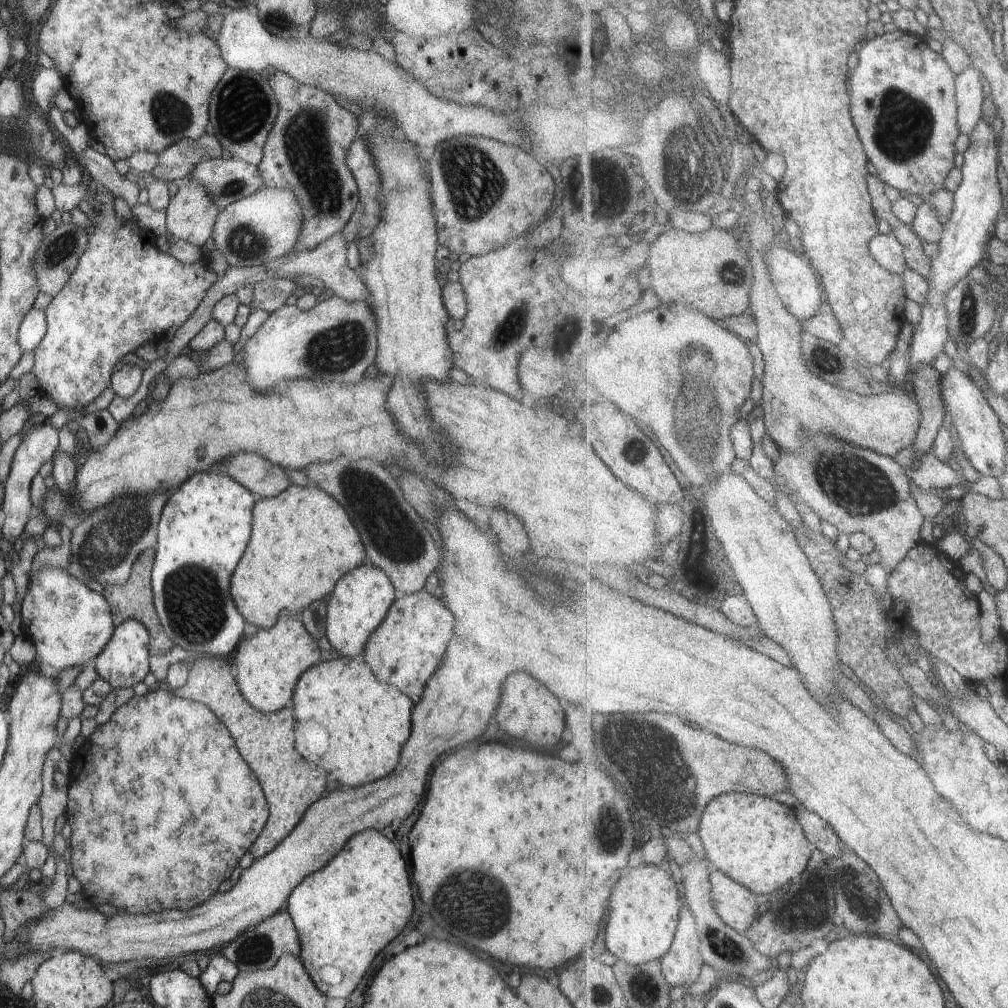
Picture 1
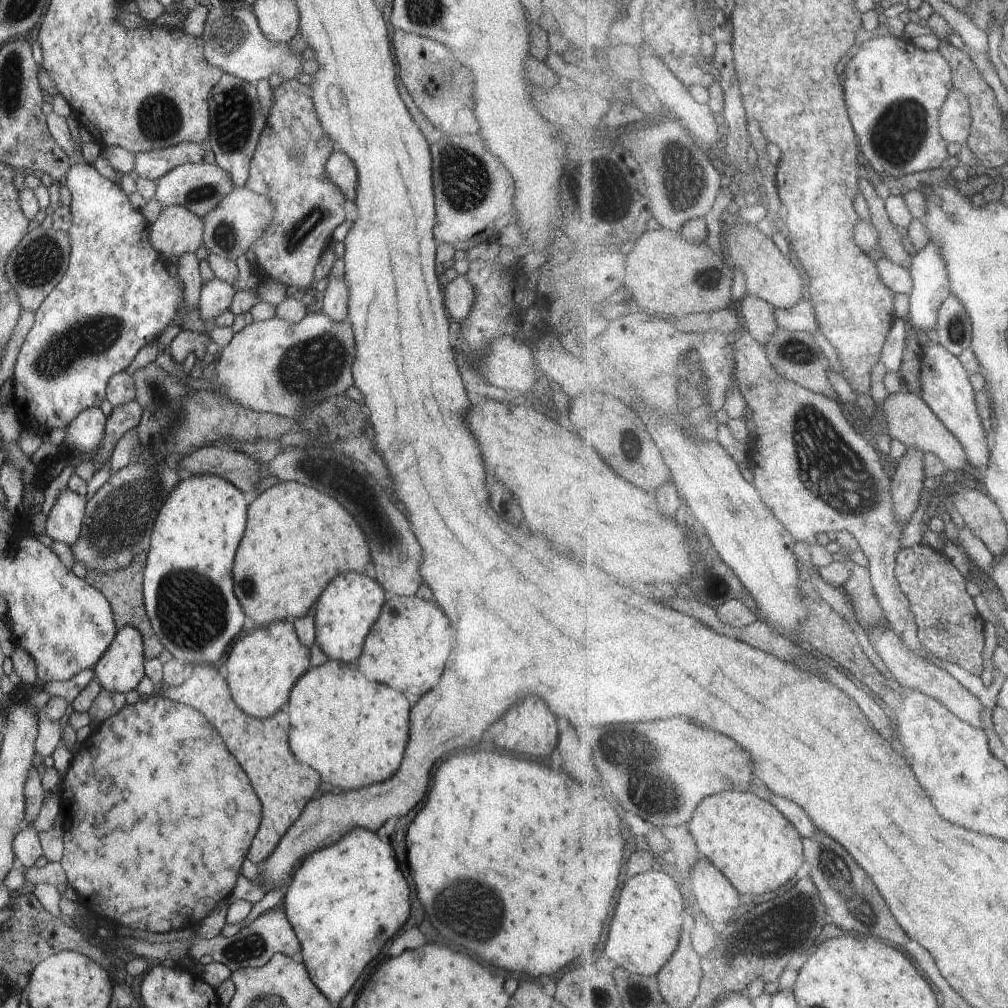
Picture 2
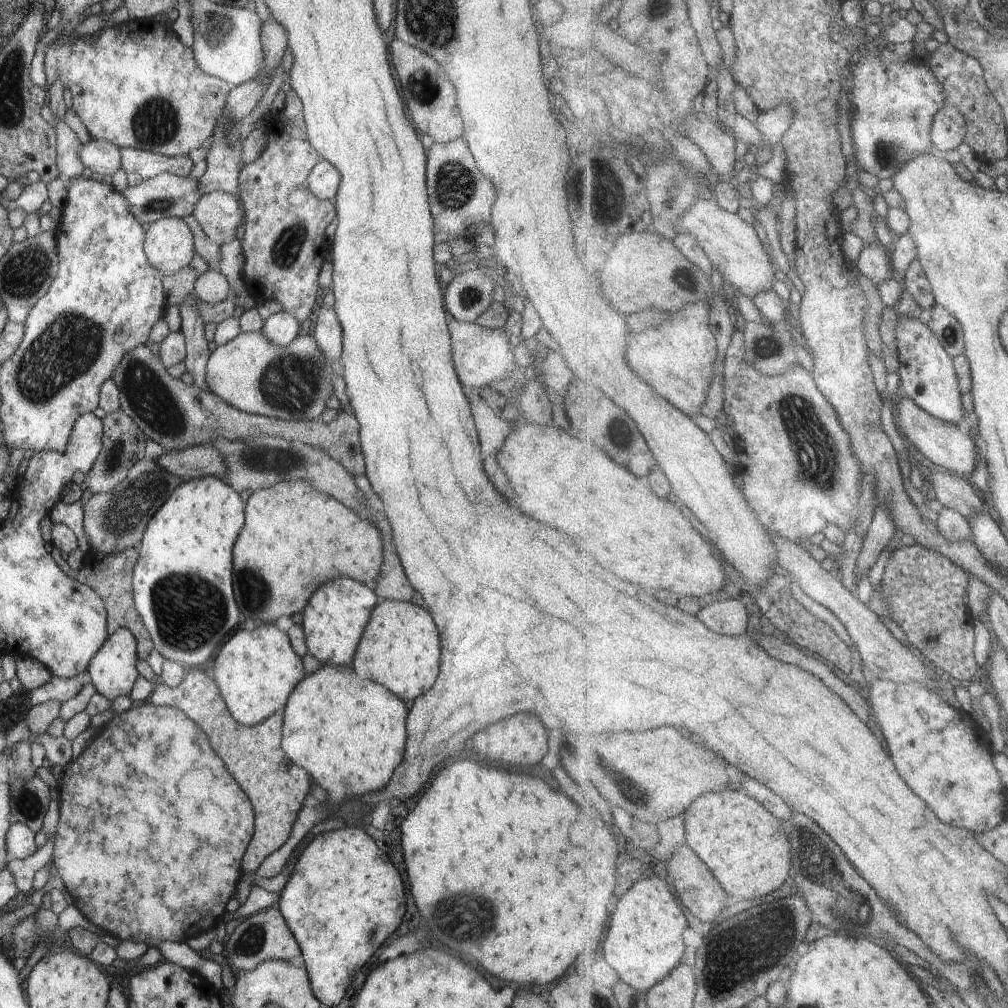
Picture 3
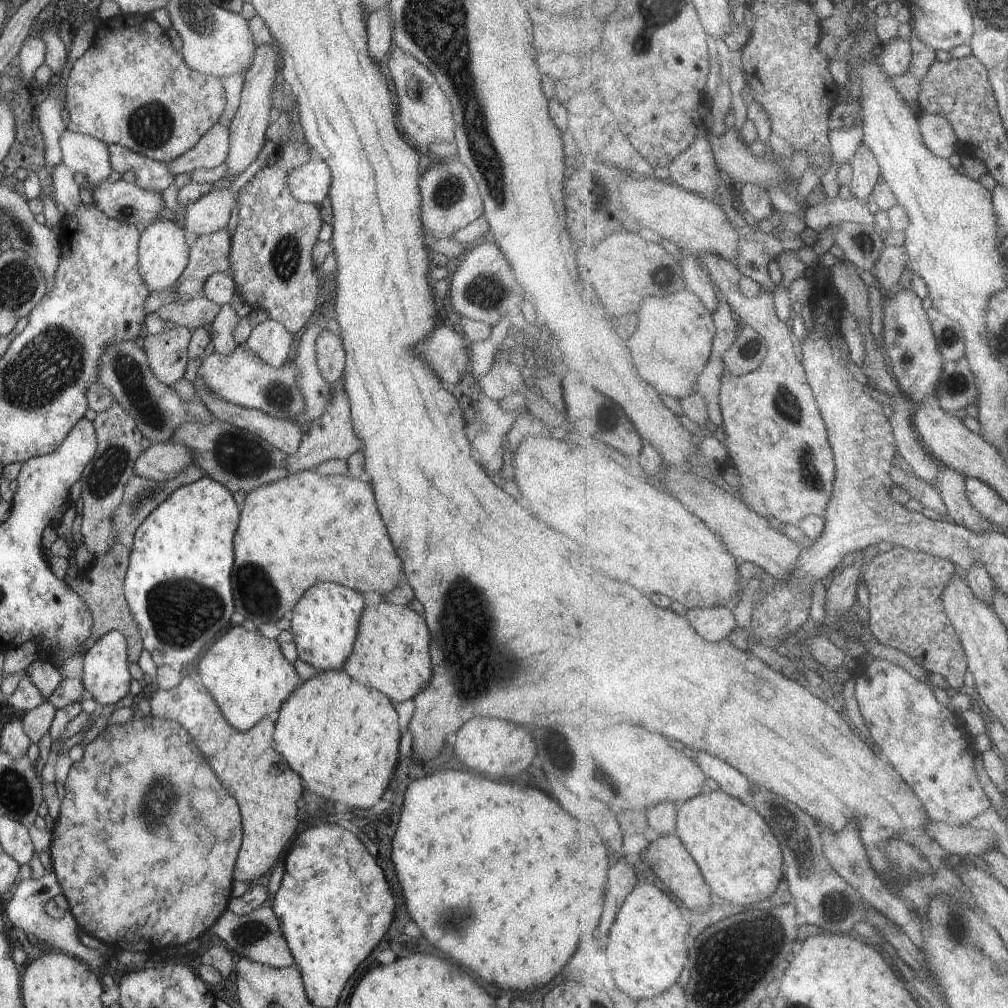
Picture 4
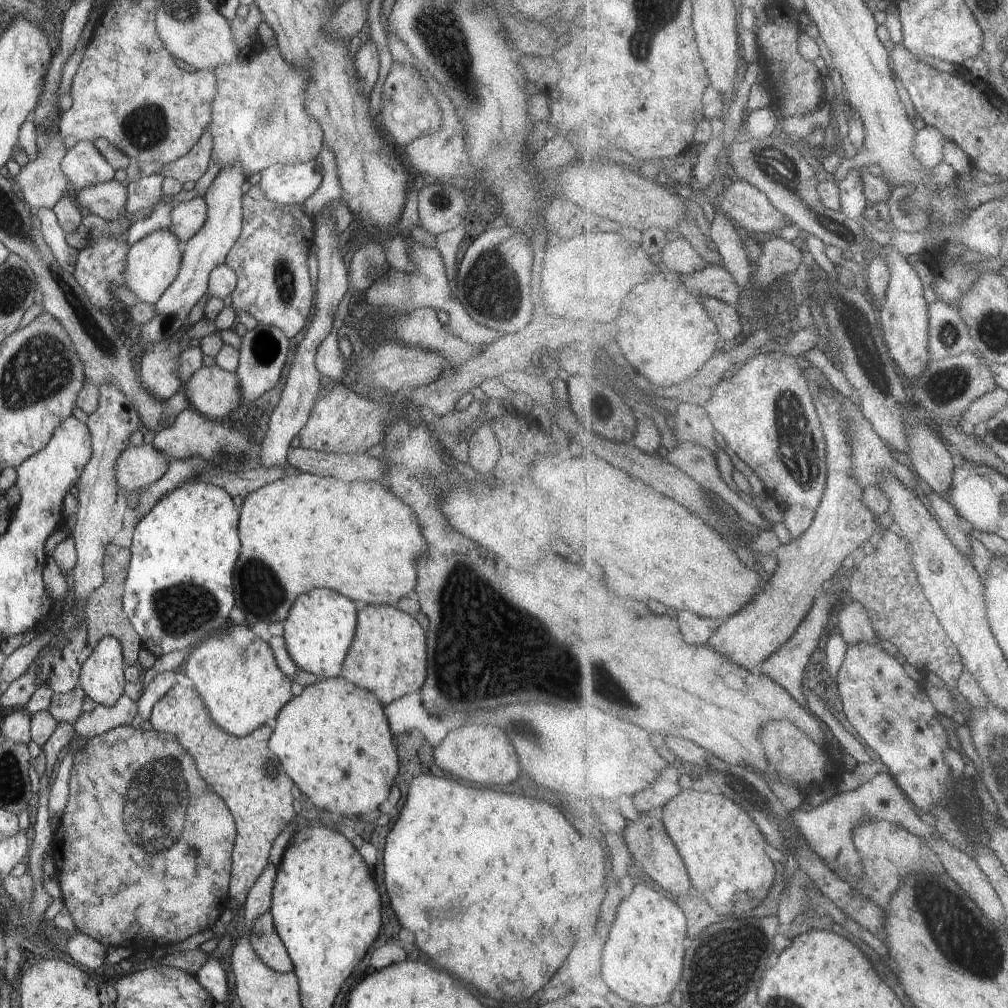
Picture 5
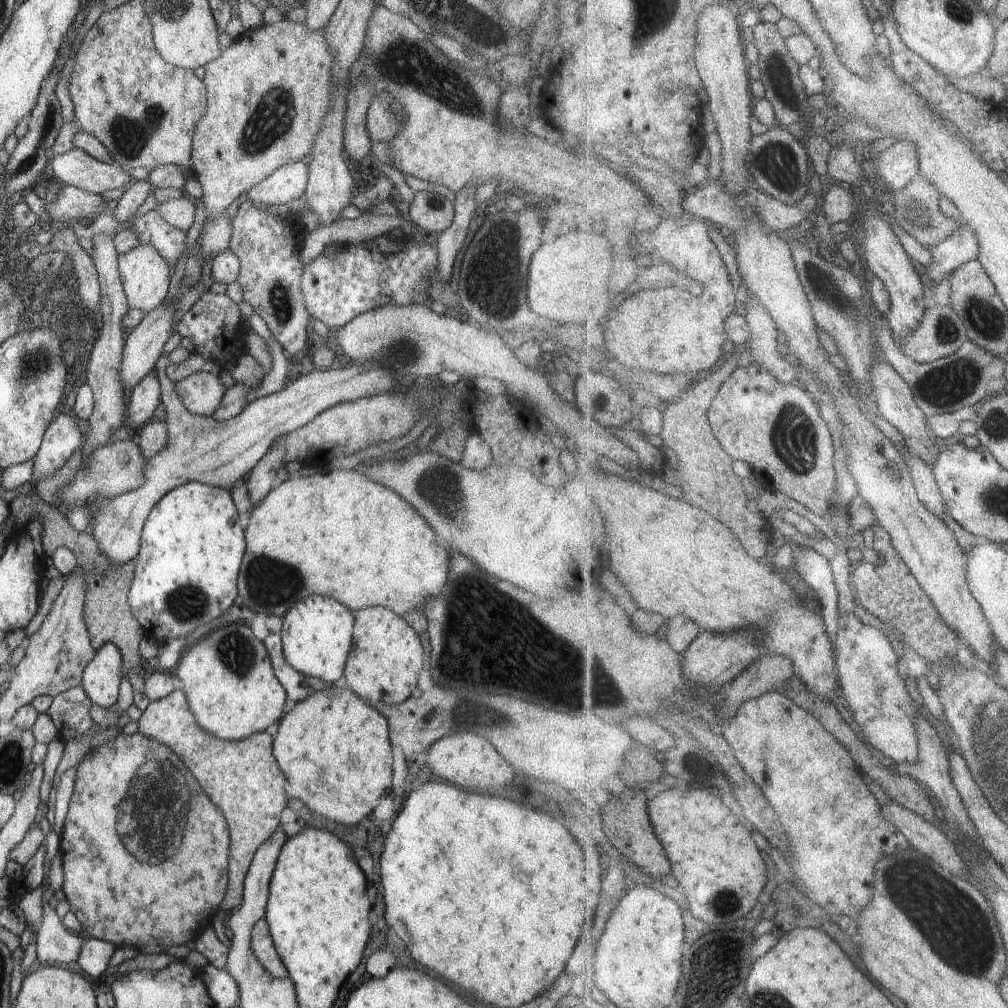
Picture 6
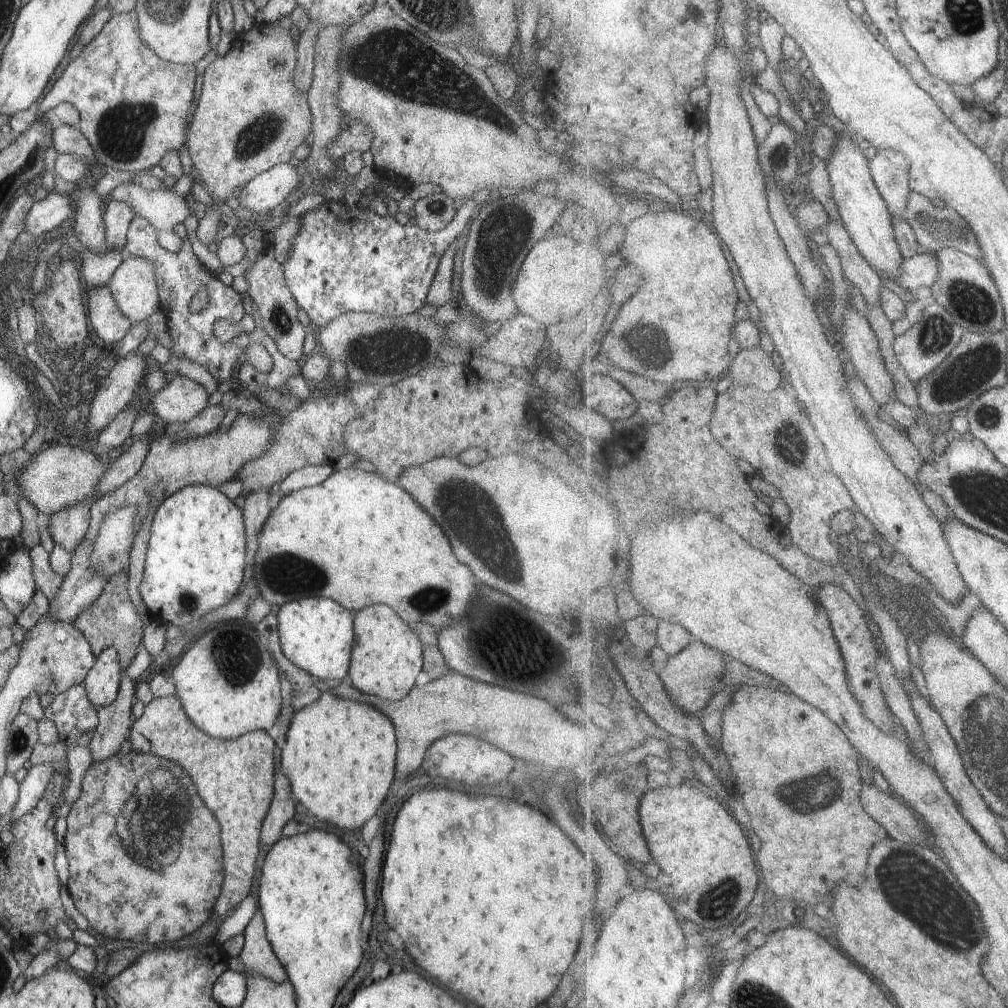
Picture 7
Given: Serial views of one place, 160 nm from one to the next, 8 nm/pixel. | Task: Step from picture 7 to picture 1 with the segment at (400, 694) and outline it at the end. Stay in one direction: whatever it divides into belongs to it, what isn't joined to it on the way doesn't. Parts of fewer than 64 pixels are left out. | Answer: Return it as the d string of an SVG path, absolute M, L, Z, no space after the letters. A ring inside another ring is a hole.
M427 591L400 594L367 637L361 657L379 682L395 687L417 702L427 678L441 667L447 642L455 634L454 626L452 612Z

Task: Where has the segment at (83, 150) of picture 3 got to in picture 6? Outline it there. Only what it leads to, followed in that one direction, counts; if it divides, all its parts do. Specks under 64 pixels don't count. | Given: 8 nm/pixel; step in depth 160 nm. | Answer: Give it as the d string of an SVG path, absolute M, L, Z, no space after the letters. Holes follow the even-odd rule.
M75 147L53 157L49 166L55 185L71 185L91 194L121 188L131 178L119 166L99 162Z

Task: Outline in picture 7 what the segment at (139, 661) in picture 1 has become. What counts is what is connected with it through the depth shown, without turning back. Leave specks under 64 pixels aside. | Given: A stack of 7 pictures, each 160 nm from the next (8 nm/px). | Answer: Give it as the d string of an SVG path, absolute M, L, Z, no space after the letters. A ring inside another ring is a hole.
M111 648L101 650L93 666L82 681L88 700L96 707L104 707L115 700L119 687L119 660Z

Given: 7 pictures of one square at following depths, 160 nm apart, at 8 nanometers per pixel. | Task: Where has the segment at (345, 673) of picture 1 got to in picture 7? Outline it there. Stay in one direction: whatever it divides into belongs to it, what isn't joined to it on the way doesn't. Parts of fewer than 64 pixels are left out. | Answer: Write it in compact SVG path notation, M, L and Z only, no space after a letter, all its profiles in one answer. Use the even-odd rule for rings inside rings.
M329 692L293 712L285 742L281 746L279 767L289 778L292 798L299 800L317 820L336 824L338 827L356 829L377 810L385 800L391 784L396 749L395 728L392 722L376 708L345 700Z

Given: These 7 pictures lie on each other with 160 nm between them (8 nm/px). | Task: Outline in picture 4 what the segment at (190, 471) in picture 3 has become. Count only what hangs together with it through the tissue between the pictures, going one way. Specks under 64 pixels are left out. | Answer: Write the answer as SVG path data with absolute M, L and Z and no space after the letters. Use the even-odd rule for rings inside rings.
M169 441L151 443L133 462L133 476L145 480L165 481L177 476L187 464L192 464L191 452L183 444Z

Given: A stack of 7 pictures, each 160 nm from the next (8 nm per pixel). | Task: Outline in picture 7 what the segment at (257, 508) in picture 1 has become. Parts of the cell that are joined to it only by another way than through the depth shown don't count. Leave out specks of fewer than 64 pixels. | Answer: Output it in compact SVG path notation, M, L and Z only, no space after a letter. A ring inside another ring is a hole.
M354 467L333 471L321 484L301 488L297 492L291 492L291 494L283 496L279 500L277 506L273 508L273 512L267 516L262 530L259 530L259 534L257 534L257 550L253 554L252 578L257 590L259 590L259 594L261 594L261 598L267 604L280 606L285 602L304 597L330 598L339 606L354 614L361 610L362 607L379 603L388 606L408 625L411 623L425 623L435 627L438 631L464 615L467 610L465 606L467 606L467 602L470 601L475 590L477 590L477 594L479 592L483 593L483 585L475 580L475 586L473 586L471 571L455 558L442 528L411 498L409 493L399 488L394 482L389 482L383 476L379 476L379 474L366 472Z

